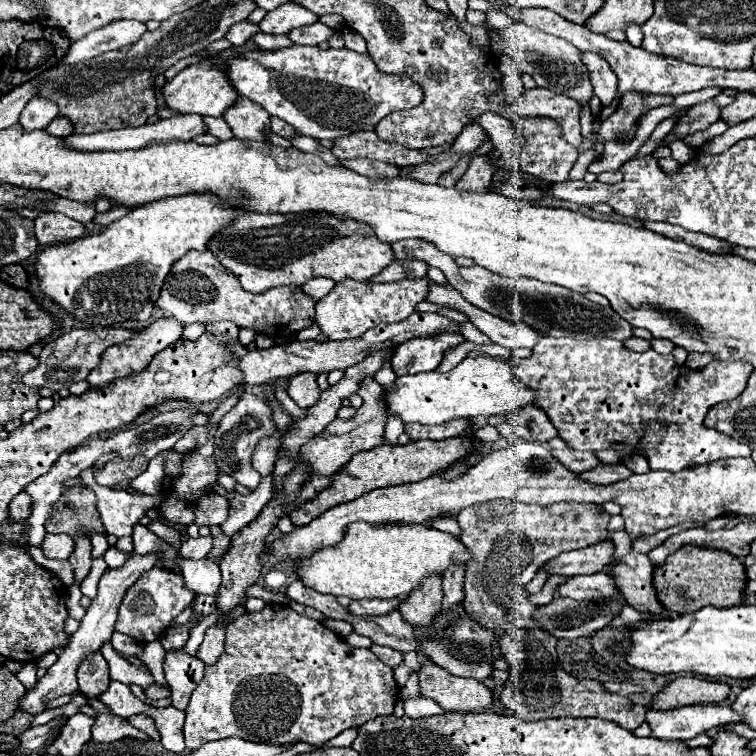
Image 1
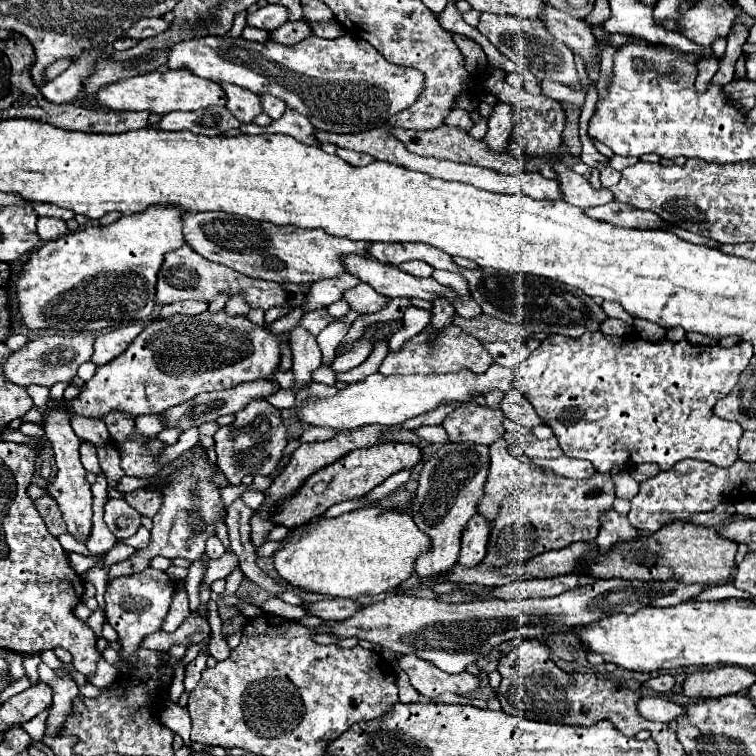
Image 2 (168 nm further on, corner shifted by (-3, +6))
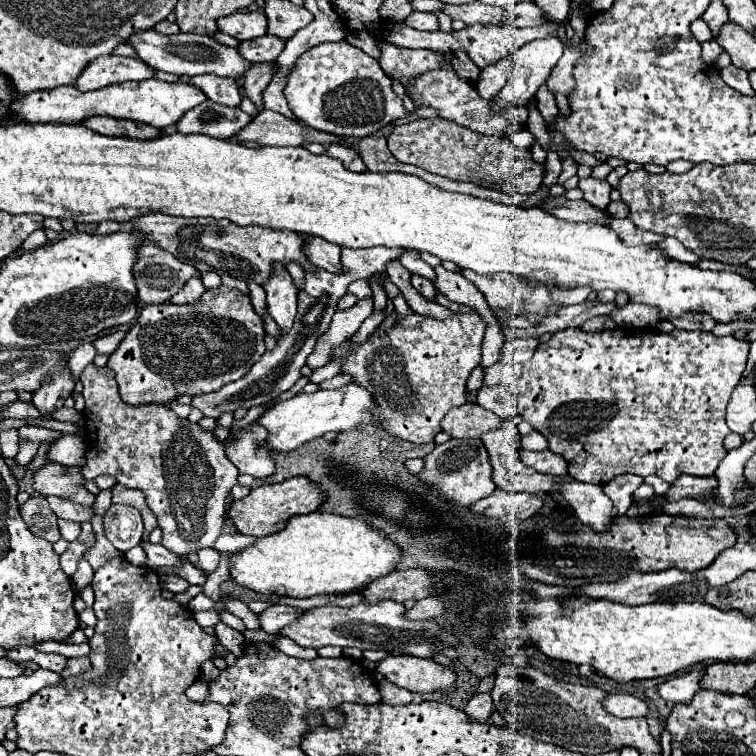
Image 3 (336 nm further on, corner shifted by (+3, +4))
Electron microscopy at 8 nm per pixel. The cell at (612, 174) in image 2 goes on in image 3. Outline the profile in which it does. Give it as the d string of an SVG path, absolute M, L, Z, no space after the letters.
M587 177L579 181L579 189L583 191L583 199L593 203L595 207L605 209L609 203L609 193L611 193L611 185L605 179L597 179L597 177Z

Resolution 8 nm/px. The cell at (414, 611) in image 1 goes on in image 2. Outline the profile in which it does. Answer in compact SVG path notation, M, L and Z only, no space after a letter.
M445 443L441 445L419 475L419 487L415 491L413 519L415 525L429 535L431 549L421 553L415 561L415 571L419 577L443 575L451 571L459 557L461 533L467 521L477 513L479 497L483 497L483 485L489 473L489 449L477 443Z

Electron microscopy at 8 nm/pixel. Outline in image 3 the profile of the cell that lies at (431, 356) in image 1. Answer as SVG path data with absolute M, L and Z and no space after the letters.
M413 275L413 277L411 277L411 283L413 283L413 287L415 287L415 289L417 289L417 291L427 299L427 301L435 301L437 291L435 291L435 287L433 287L433 283L431 283L429 279Z

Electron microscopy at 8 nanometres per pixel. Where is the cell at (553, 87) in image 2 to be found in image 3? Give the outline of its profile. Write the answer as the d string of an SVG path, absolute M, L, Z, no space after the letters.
M449 63L445 67L441 67L441 69L437 69L437 71L429 71L429 73L421 75L421 79L415 79L409 89L411 89L413 101L415 101L417 107L421 107L421 105L435 107L435 109L439 109L441 117L445 117L449 121L455 121L455 123L459 123L463 127L469 127L471 131L477 131L477 133L505 137L505 135L525 127L525 123L527 123L527 115L529 115L529 107L527 105L513 107L513 111L507 111L507 115L503 115L503 117L493 115L493 111L489 111L489 103L491 101L481 99L477 95L477 91L475 91L475 85L471 85L465 79L459 79L453 73Z

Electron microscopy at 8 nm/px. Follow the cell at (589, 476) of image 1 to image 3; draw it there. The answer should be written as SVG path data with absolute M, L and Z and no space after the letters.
M521 449L519 455L521 455L525 465L533 467L539 473L565 475L569 471L567 461L561 455L557 455L557 453L549 451L549 449L545 449L545 451L527 451L527 449Z

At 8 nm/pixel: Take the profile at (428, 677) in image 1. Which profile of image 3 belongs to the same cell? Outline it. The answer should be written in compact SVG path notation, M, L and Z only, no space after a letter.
M391 655L377 663L377 671L387 681L411 693L447 691L457 681L457 675L451 669L431 659L409 657L409 655Z

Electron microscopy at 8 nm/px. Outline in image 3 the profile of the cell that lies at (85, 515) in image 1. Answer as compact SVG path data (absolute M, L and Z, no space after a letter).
M43 495L29 497L21 505L21 517L25 519L27 527L35 535L39 535L39 537L43 537L51 543L61 539L61 533L59 533L59 527L57 527L57 517L53 515L53 511L51 511L51 507L49 507L49 503Z

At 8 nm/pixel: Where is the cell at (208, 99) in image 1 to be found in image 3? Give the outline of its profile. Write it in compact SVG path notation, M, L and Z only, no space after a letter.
M157 79L125 81L87 93L81 93L75 87L67 85L67 87L57 87L53 91L35 91L33 95L23 95L13 103L15 105L13 119L29 121L29 123L81 123L85 117L109 115L109 117L131 119L137 123L147 123L157 129L163 129L175 125L185 111L201 105L203 101L207 101L207 95L187 81L177 81L177 83L165 83Z

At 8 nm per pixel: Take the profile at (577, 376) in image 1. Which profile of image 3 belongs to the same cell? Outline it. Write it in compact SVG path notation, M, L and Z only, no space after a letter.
M617 327L613 331L601 331L601 333L583 333L579 329L563 329L557 331L547 343L541 343L535 349L535 355L523 363L523 375L517 387L519 397L519 413L523 421L531 423L541 435L547 437L549 449L553 453L559 453L569 463L569 475L573 475L581 483L595 483L605 485L609 479L621 473L633 473L633 475L657 475L667 483L673 483L677 475L713 475L717 465L727 455L727 449L723 447L723 439L731 433L731 429L725 423L725 405L729 401L729 395L733 387L739 383L749 355L749 343L735 339L735 337L715 337L707 331L685 331L685 329L673 329L671 333L659 333L655 329L623 329Z

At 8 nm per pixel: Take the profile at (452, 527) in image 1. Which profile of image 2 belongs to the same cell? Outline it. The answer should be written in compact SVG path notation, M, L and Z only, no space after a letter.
M481 513L473 515L461 537L461 555L459 555L461 565L473 567L483 561L483 557L487 553L489 533L491 533L489 521Z

